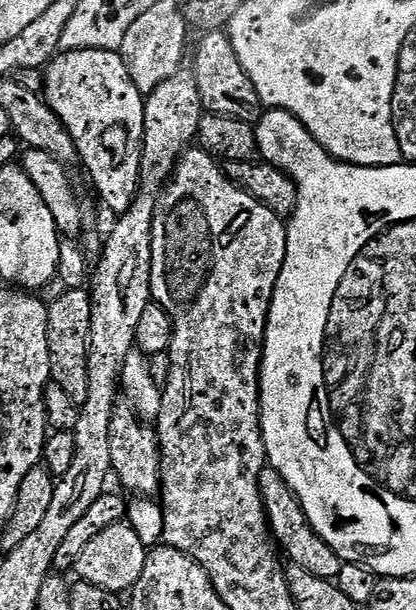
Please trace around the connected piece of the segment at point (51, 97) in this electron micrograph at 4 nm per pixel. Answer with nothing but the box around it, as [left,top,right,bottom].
[41,48,145,125]

